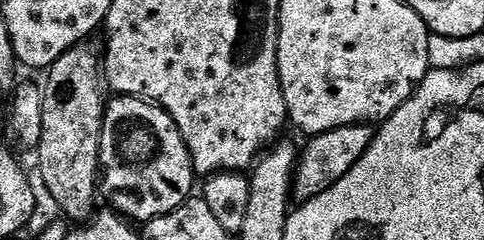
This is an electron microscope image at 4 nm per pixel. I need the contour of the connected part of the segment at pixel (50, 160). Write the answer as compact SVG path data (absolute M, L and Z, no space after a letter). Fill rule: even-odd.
M83 43L80 45L74 45L68 50L67 53L64 55L60 55L60 59L56 59L56 63L52 66L50 66L48 72L45 74L46 81L44 80L44 84L42 85L42 94L44 95L44 127L40 131L40 143L38 144L38 148L36 150L36 156L38 156L38 173L40 176L42 176L42 185L44 188L46 188L46 193L48 196L51 197L51 199L58 205L59 209L66 215L68 215L72 220L74 220L74 223L85 223L90 220L90 218L94 215L97 206L96 205L96 197L94 195L94 192L98 189L98 141L100 145L100 140L103 138L102 136L102 121L104 118L106 118L106 103L107 98L105 96L102 97L102 89L104 90L104 81L102 78L102 67L100 64L100 53L99 50L94 50L92 46L90 46L90 43Z

